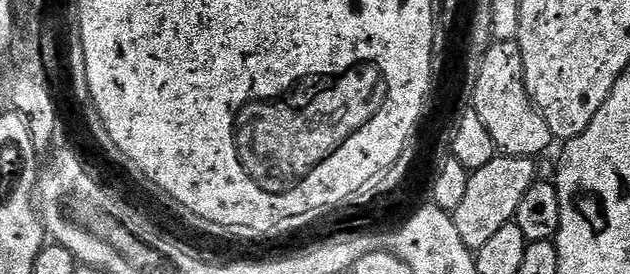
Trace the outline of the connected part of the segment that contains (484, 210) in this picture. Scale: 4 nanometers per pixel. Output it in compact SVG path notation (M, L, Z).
M497 156L486 164L486 168L478 168L468 175L466 193L462 196L462 204L451 211L455 227L458 228L466 248L473 252L480 250L482 244L488 243L501 228L506 228L515 219L518 204L522 204L522 196L538 180L536 163L531 158L510 158Z

